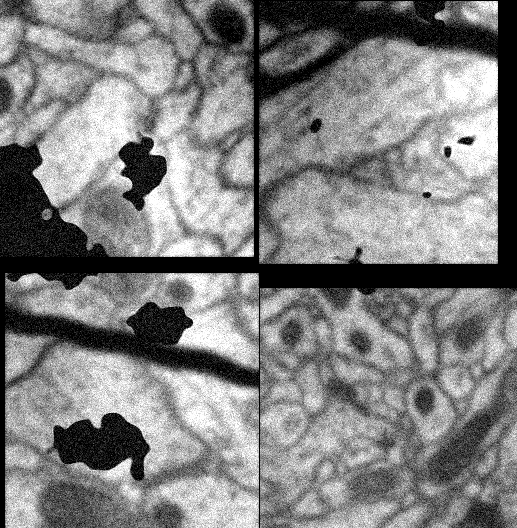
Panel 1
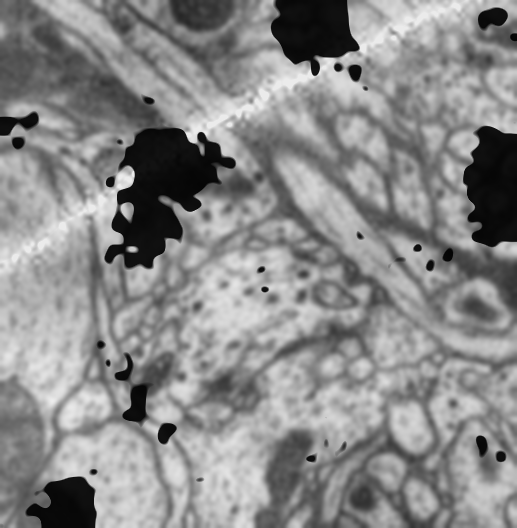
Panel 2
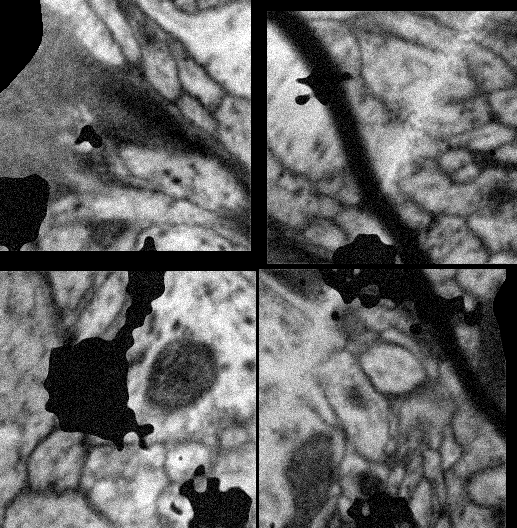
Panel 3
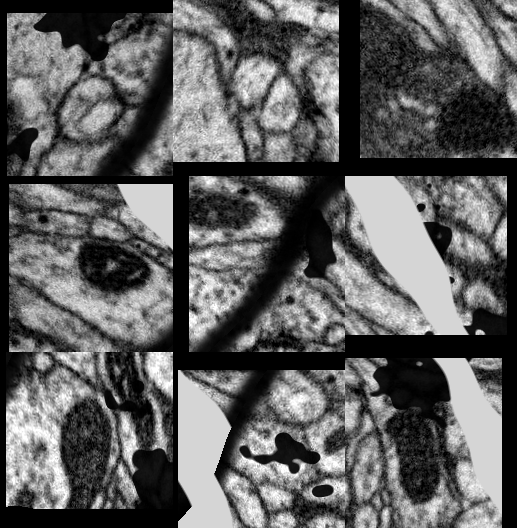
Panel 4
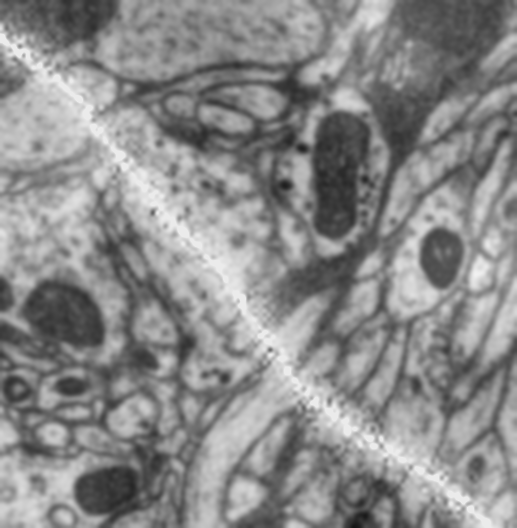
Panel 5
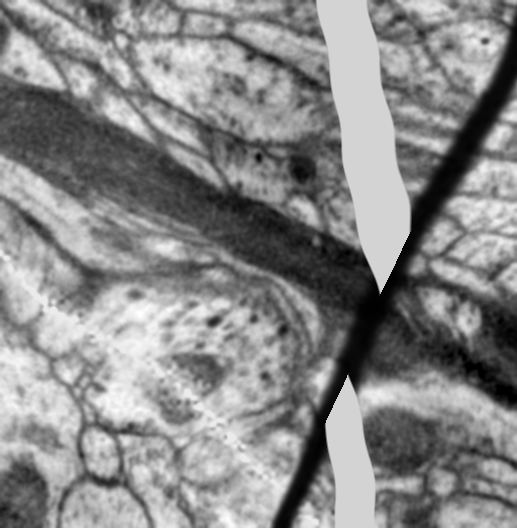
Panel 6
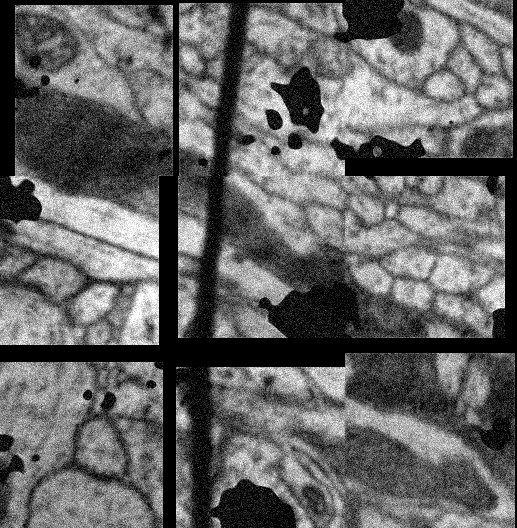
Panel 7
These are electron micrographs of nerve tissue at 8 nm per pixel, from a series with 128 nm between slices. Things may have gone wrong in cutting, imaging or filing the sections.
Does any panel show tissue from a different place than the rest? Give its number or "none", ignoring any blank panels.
1

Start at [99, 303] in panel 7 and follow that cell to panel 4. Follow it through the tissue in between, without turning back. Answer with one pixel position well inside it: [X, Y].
[280, 111]

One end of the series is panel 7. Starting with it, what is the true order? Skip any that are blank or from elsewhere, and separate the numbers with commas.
7, 6, 3, 4, 5, 2

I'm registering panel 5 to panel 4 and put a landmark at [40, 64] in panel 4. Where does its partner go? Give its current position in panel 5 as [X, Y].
[123, 44]

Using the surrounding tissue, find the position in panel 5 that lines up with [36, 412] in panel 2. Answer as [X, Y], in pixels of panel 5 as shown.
[96, 36]

